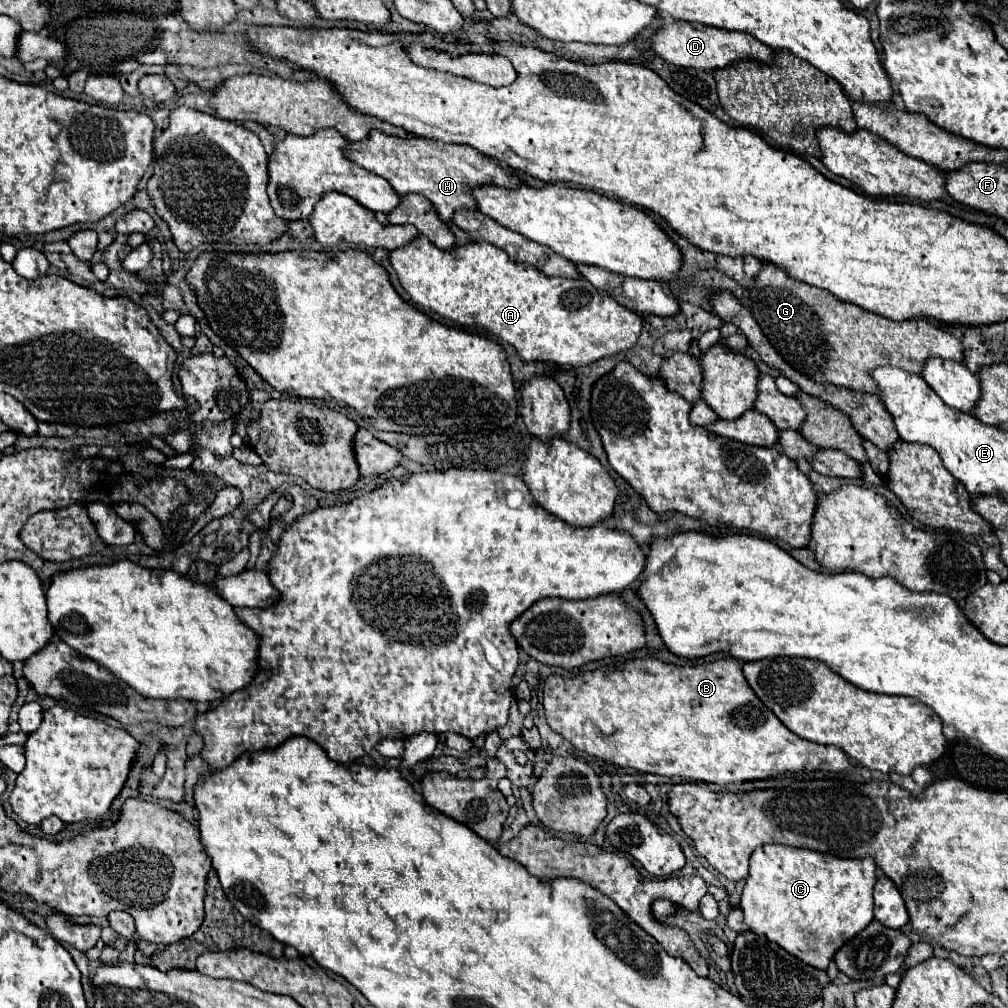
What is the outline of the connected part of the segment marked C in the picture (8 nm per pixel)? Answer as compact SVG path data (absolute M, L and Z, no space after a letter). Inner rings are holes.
M762 845L750 857L750 873L742 891L740 909L744 923L756 935L766 935L772 943L782 945L784 951L802 963L826 971L834 961L836 951L852 941L874 919L872 915L872 887L878 879L872 857L840 859L810 849L794 849L784 845Z

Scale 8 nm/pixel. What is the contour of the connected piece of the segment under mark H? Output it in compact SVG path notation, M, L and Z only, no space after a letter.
M374 131L370 133L368 141L350 143L346 155L352 157L352 161L360 167L384 177L398 195L424 195L438 209L438 215L444 223L452 223L454 213L460 209L478 209L474 187L498 185L504 189L516 189L518 185L524 185L520 177L510 175L494 159L478 153L470 145L452 145L428 139L402 139Z

